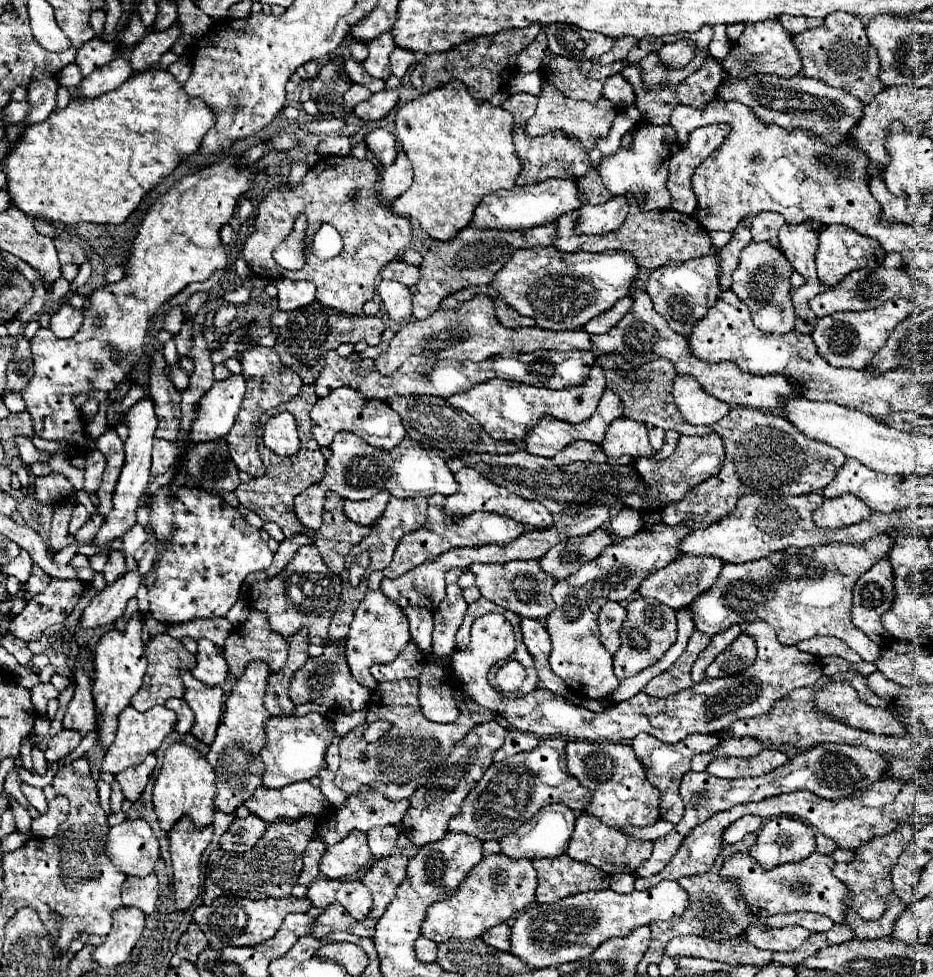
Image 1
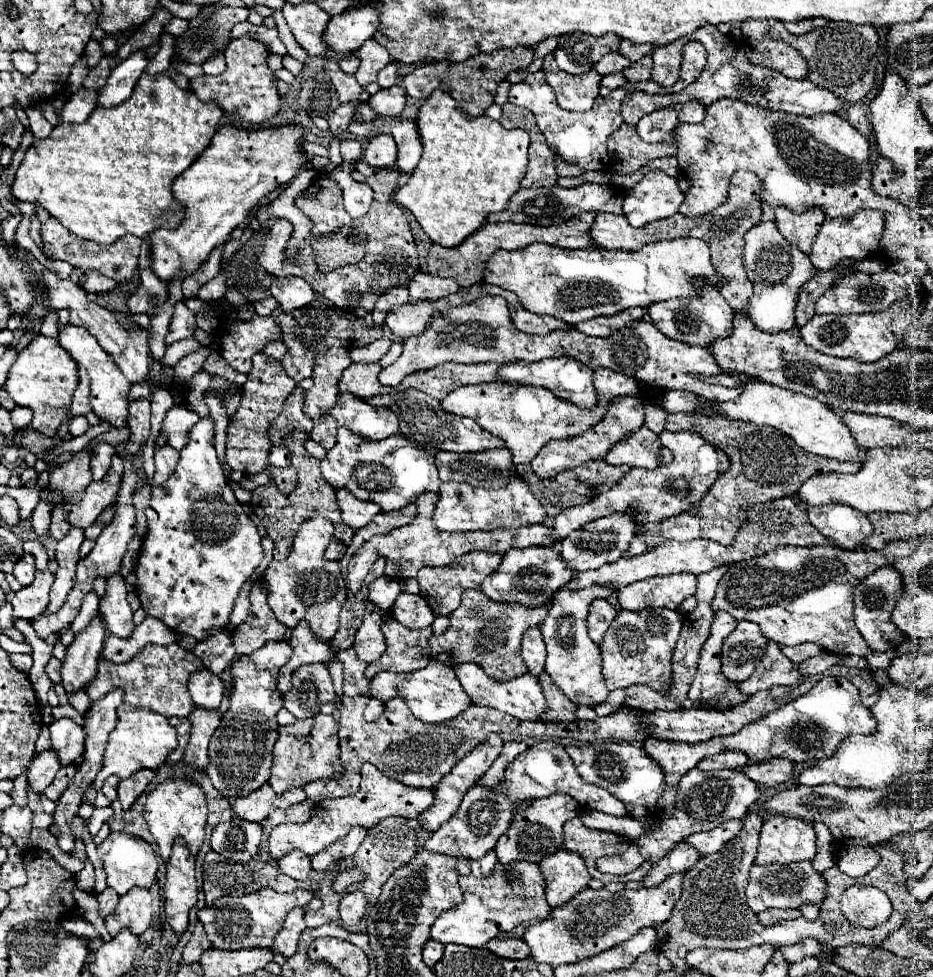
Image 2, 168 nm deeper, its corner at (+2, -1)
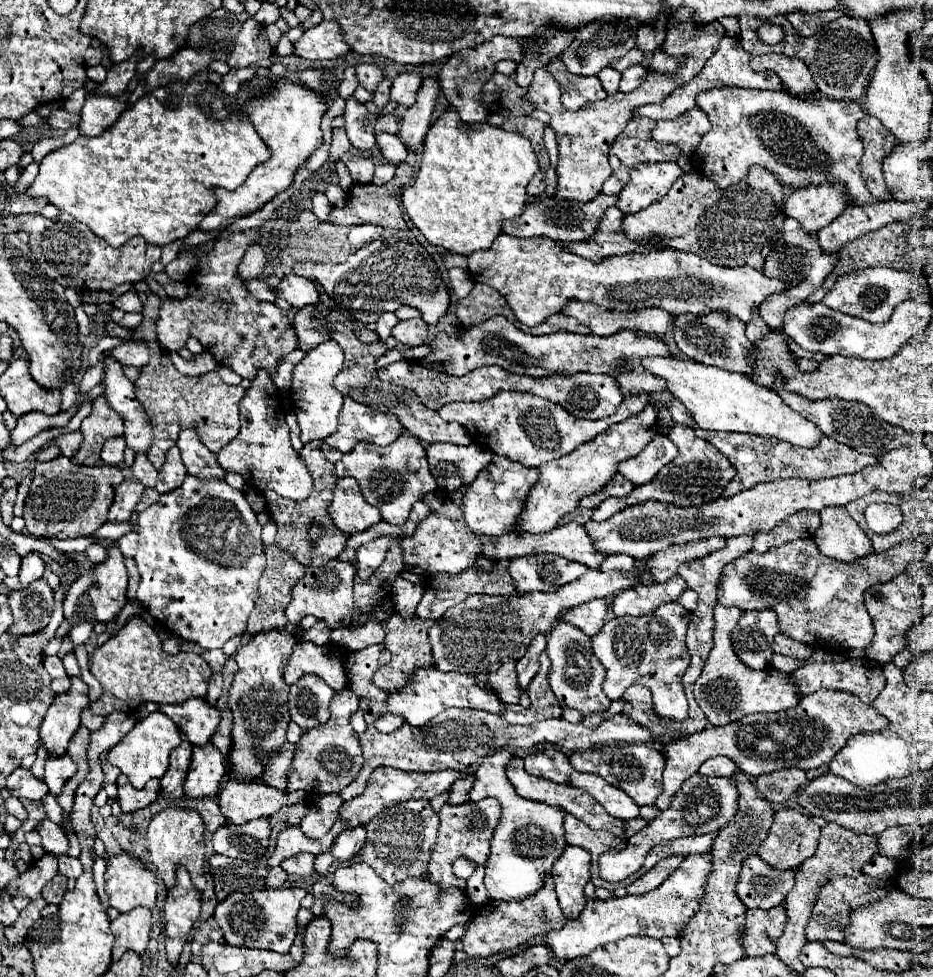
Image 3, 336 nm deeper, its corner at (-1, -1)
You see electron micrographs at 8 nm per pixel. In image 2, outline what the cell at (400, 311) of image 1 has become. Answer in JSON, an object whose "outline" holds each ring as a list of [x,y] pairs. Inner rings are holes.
{"outline":[[[423,301],[417,305],[405,303],[403,307],[397,307],[397,311],[391,311],[385,319],[385,325],[401,339],[409,339],[409,337],[417,337],[423,335],[423,331],[427,329],[427,323],[431,319],[433,307],[431,301]]]}

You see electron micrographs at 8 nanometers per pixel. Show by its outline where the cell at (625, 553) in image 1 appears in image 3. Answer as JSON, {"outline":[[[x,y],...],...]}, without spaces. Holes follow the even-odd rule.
{"outline":[[[558,621],[556,627],[550,631],[546,655],[550,657],[550,663],[552,663],[548,673],[548,683],[562,707],[574,707],[582,715],[600,713],[610,707],[610,699],[602,691],[606,671],[602,663],[592,655],[590,637],[584,635],[584,631],[580,631],[578,627],[572,627],[570,623]]]}

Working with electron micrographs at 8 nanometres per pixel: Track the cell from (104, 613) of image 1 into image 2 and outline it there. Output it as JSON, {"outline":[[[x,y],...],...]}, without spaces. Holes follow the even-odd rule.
{"outline":[[[97,615],[89,623],[89,627],[85,627],[67,647],[67,657],[61,669],[61,683],[67,695],[85,691],[89,683],[95,679],[103,641],[105,641],[105,629],[101,615]]]}

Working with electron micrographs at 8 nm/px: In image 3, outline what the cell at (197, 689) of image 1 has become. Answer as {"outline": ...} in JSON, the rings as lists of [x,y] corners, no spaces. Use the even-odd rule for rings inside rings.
{"outline":[[[208,741],[204,747],[192,749],[192,763],[188,769],[188,777],[184,783],[184,793],[188,797],[206,797],[218,793],[218,783],[226,773],[224,757]]]}

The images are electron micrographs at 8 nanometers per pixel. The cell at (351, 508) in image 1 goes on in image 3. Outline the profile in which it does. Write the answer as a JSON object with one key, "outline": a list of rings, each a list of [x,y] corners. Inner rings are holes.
{"outline":[[[352,477],[338,479],[328,513],[334,525],[342,529],[346,535],[354,535],[382,521],[380,511],[364,501],[358,483]]]}

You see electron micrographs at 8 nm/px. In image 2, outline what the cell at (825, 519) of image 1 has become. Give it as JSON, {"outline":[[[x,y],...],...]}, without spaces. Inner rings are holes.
{"outline":[[[833,503],[821,507],[809,507],[811,525],[833,545],[843,549],[857,549],[873,533],[873,525],[861,511],[853,511],[849,505]]]}

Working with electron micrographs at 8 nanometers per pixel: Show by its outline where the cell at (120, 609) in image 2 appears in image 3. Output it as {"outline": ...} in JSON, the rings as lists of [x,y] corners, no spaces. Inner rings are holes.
{"outline":[[[132,615],[102,647],[98,647],[90,661],[90,671],[104,691],[98,703],[90,703],[90,711],[96,715],[108,715],[116,709],[132,713],[140,703],[148,701],[168,705],[184,703],[190,697],[204,697],[210,681],[210,667],[200,655],[184,651],[178,655],[166,653],[156,631],[136,615]]]}

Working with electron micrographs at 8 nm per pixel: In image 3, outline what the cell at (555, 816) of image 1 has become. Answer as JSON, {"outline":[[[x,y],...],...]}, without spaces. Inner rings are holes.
{"outline":[[[506,749],[496,751],[482,759],[476,769],[476,783],[470,791],[470,801],[478,801],[484,797],[494,797],[502,805],[502,819],[492,837],[492,853],[486,861],[486,877],[484,885],[492,899],[502,901],[520,901],[542,887],[544,873],[550,873],[552,863],[564,853],[564,815],[562,807],[552,807],[548,803],[524,799],[512,787],[506,765],[514,759],[514,755]]]}

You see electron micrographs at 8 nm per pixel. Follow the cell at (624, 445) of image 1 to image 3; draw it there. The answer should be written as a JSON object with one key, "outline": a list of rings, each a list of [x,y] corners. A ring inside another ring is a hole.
{"outline":[[[656,433],[654,439],[634,457],[622,461],[618,465],[618,473],[630,479],[634,485],[648,483],[666,463],[676,459],[676,445],[662,433]]]}

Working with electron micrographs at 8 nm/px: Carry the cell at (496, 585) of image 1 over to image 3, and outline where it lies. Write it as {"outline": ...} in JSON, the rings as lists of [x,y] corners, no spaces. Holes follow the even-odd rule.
{"outline":[[[528,555],[528,557],[514,557],[508,563],[508,571],[514,579],[516,593],[550,593],[556,591],[560,585],[566,585],[580,575],[586,573],[586,565],[568,561],[558,555]]]}

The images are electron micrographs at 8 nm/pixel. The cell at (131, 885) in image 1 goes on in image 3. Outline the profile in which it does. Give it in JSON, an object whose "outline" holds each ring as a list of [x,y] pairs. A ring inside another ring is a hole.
{"outline":[[[134,907],[128,913],[120,913],[114,921],[110,921],[112,935],[116,937],[112,947],[112,959],[118,961],[120,955],[128,949],[136,953],[144,953],[152,927],[152,911],[148,907]]]}

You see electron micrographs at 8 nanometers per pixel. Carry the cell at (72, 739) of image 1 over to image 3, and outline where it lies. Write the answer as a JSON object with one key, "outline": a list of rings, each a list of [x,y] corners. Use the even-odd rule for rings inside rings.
{"outline":[[[18,767],[6,781],[6,787],[12,791],[14,797],[18,799],[32,799],[32,801],[40,801],[48,795],[48,785],[34,777],[34,773],[26,767]]]}

